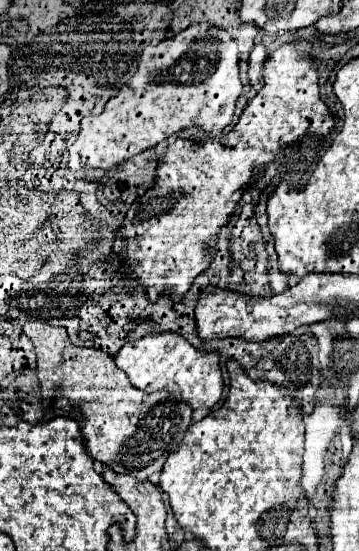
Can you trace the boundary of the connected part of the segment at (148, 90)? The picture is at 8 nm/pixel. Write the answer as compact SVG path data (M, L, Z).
M194 23L188 29L180 31L178 35L160 41L158 45L144 47L140 55L140 65L134 77L124 85L116 97L112 97L100 115L84 117L80 123L80 133L74 145L70 147L70 161L68 167L72 171L80 169L108 169L118 165L144 149L158 145L160 141L168 139L170 135L178 133L180 129L200 127L208 133L222 131L234 115L234 107L238 97L242 95L242 81L240 81L240 59L238 59L238 43L230 35L228 29L220 29L214 23Z

